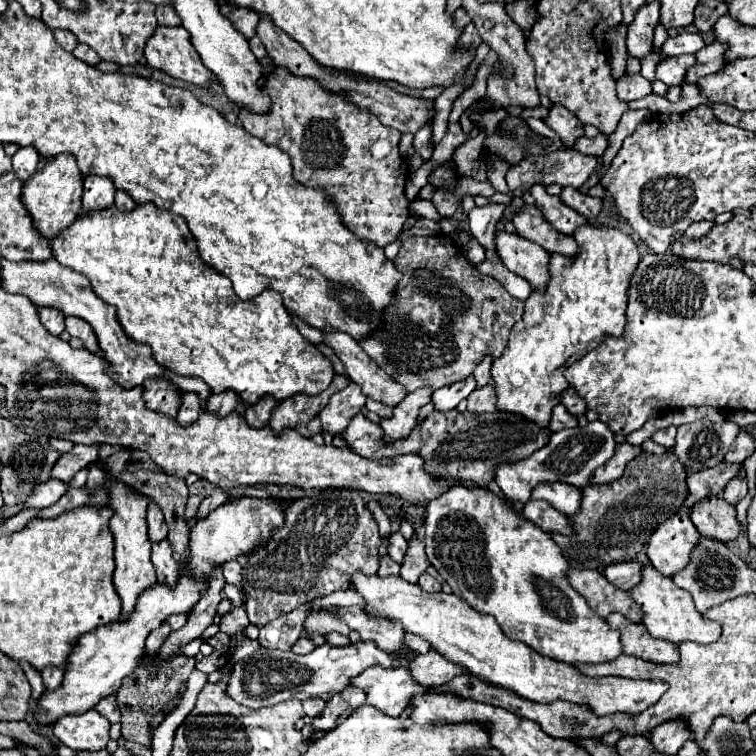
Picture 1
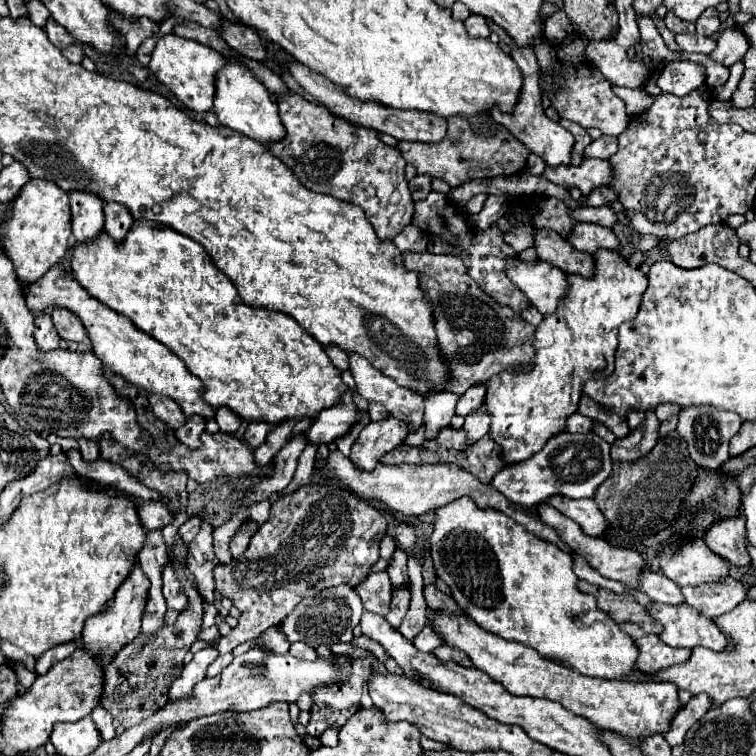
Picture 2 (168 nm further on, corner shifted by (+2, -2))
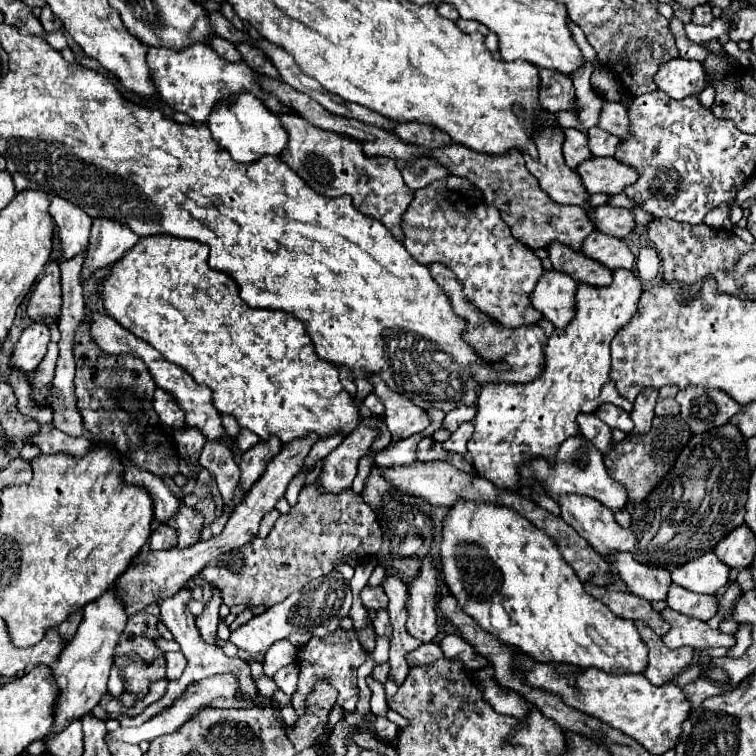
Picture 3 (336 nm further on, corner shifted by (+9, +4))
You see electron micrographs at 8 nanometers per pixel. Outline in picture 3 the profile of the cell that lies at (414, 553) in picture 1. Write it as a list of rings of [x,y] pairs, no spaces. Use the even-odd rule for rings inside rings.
[[[376,612],[376,618],[374,618],[374,632],[378,636],[390,636],[392,634],[392,626],[390,626],[390,620],[388,620],[388,612]]]

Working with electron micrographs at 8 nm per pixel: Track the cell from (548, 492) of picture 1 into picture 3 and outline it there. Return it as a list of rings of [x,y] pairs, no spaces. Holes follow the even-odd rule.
[[[724,424],[714,430],[706,430],[702,434],[696,434],[690,438],[690,442],[680,452],[676,464],[666,474],[666,478],[648,494],[648,524],[634,522],[634,530],[622,528],[614,520],[614,512],[606,506],[600,506],[594,498],[580,496],[580,494],[562,494],[558,498],[558,504],[562,508],[562,518],[566,524],[570,524],[592,548],[606,560],[612,554],[618,552],[632,552],[636,562],[646,566],[658,566],[666,570],[674,570],[706,552],[712,552],[716,544],[728,536],[734,528],[744,524],[744,504],[748,494],[748,480],[752,476],[752,468],[746,460],[746,438],[740,434],[740,430],[734,424]]]

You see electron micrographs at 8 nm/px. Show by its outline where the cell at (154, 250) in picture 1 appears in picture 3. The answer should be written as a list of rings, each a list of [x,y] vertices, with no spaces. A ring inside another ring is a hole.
[[[168,236],[140,238],[112,268],[102,284],[102,294],[108,314],[120,326],[148,340],[168,362],[184,368],[196,384],[208,386],[214,392],[214,406],[222,414],[232,414],[242,428],[252,430],[264,442],[270,434],[278,436],[282,444],[308,434],[318,434],[318,438],[332,434],[346,436],[362,420],[354,398],[338,380],[338,368],[316,356],[302,322],[278,310],[250,308],[240,298],[238,284],[228,274],[208,266],[206,244]]]

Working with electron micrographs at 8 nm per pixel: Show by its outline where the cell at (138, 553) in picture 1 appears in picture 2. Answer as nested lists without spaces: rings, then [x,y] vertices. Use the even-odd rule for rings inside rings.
[[[135,560],[133,570],[129,572],[129,576],[117,588],[117,592],[111,600],[111,606],[107,606],[107,612],[87,620],[87,624],[83,628],[85,648],[93,656],[97,656],[103,666],[107,666],[111,662],[111,658],[115,658],[119,648],[123,648],[125,644],[129,644],[131,640],[135,640],[139,636],[141,618],[143,618],[143,610],[145,610],[145,604],[147,604],[147,594],[149,594],[149,580],[147,580],[145,572],[141,570],[141,566]]]

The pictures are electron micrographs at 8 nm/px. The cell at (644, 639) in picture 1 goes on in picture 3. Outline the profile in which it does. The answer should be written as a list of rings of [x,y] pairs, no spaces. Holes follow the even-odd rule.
[[[657,635],[645,642],[649,650],[649,660],[644,676],[656,686],[672,682],[674,676],[692,662],[694,656],[692,648],[671,650],[668,646],[664,646],[664,642]]]

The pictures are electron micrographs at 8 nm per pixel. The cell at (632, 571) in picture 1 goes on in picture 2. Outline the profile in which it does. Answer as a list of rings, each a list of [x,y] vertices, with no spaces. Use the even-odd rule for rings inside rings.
[[[643,570],[641,572],[639,590],[645,592],[655,602],[665,602],[665,604],[673,604],[673,606],[683,602],[683,594],[675,586],[675,582],[667,580],[663,574],[653,572],[653,570]]]

